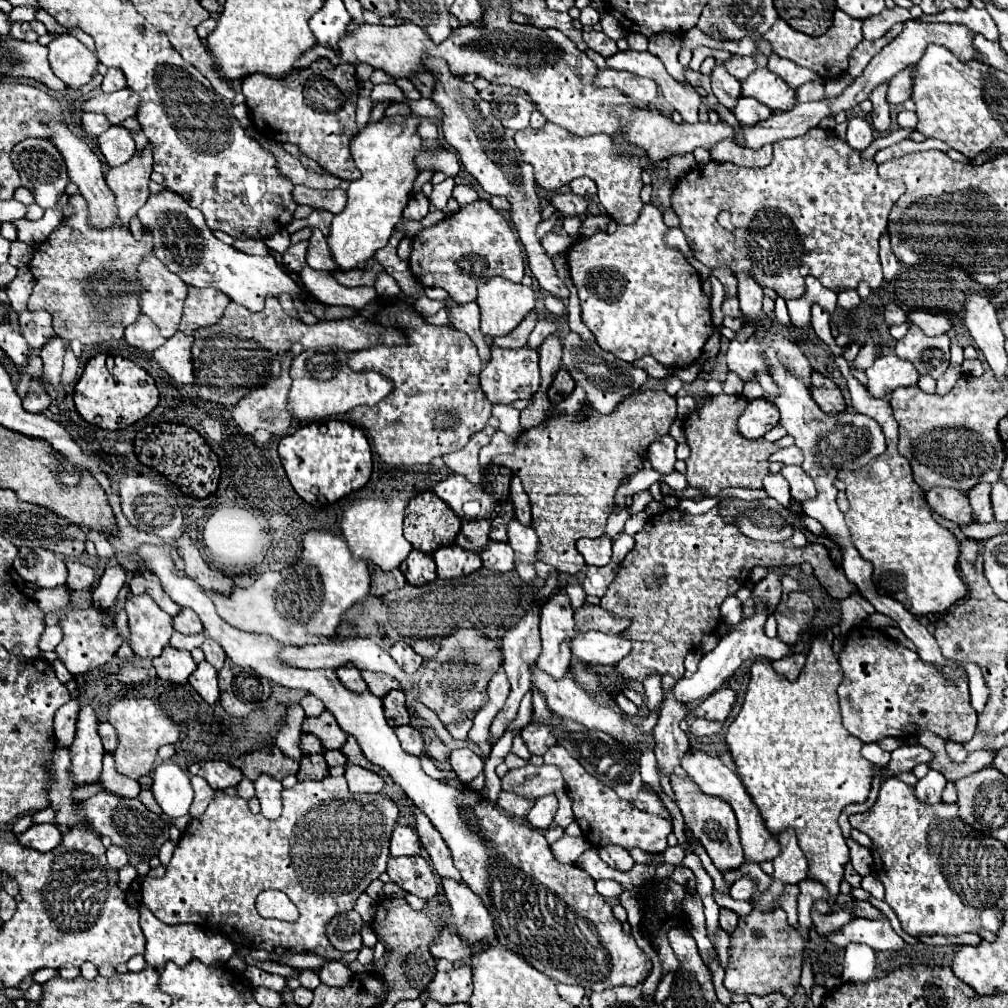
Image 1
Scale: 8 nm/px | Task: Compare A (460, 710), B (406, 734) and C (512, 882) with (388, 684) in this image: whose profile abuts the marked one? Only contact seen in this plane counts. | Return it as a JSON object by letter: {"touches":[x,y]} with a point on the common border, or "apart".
{"A":"apart","B":"apart","C":{"touches":[374,694]}}

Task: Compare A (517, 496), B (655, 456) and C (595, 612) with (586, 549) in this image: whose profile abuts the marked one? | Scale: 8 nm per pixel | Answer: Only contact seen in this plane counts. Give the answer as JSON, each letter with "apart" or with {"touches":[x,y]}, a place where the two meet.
{"A":"apart","B":"apart","C":"apart"}

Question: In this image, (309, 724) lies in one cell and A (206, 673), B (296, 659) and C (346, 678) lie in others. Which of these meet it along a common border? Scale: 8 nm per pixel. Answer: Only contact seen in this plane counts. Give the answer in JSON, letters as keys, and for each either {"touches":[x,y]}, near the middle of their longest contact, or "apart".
{"A":"apart","B":"apart","C":"apart"}

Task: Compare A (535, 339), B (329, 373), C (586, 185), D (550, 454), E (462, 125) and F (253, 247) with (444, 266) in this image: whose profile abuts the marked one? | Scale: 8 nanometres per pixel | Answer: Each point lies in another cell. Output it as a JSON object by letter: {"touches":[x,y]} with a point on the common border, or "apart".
{"A":"apart","B":"apart","C":"apart","D":"apart","E":{"touches":[517,237]},"F":"apart"}

